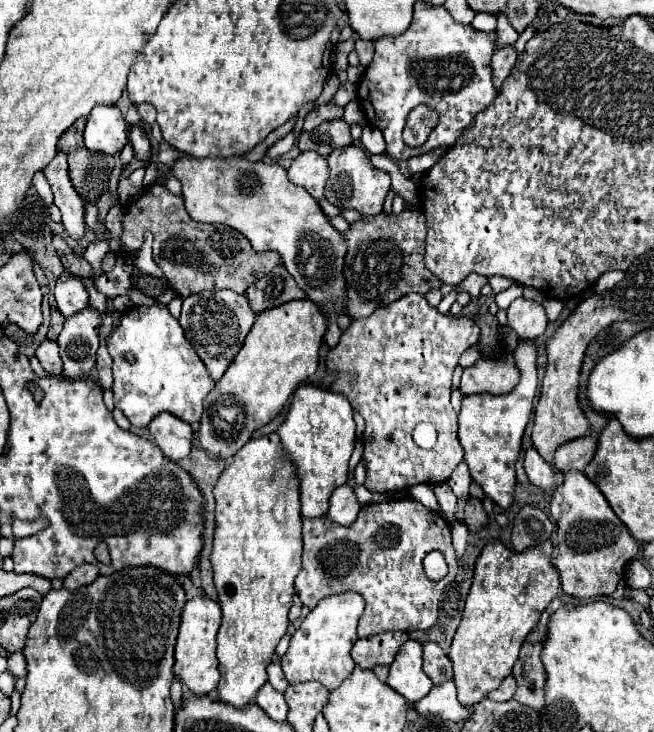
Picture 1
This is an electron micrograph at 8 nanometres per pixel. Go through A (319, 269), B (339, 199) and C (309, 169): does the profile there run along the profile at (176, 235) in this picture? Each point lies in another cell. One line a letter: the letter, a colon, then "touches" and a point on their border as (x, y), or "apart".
A: touches (229, 227)
B: apart
C: apart

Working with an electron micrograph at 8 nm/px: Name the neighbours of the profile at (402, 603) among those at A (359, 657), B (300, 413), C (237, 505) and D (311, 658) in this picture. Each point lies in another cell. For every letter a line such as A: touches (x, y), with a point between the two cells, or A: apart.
A: touches (384, 631)
B: touches (314, 517)
C: touches (301, 559)
D: touches (345, 592)

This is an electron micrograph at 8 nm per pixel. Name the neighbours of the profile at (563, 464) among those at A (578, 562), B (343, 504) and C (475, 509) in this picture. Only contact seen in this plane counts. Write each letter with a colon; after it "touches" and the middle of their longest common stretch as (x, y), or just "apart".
A: touches (575, 469)
B: apart
C: apart

